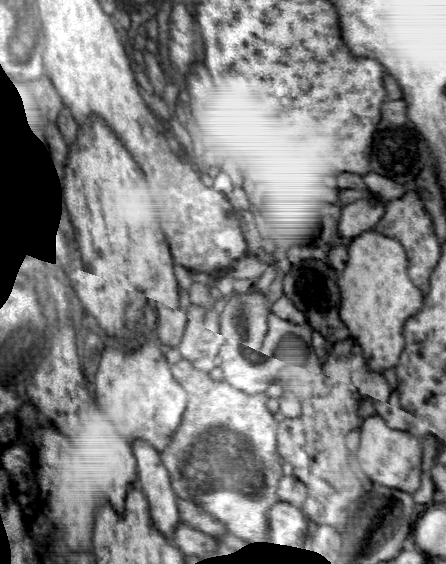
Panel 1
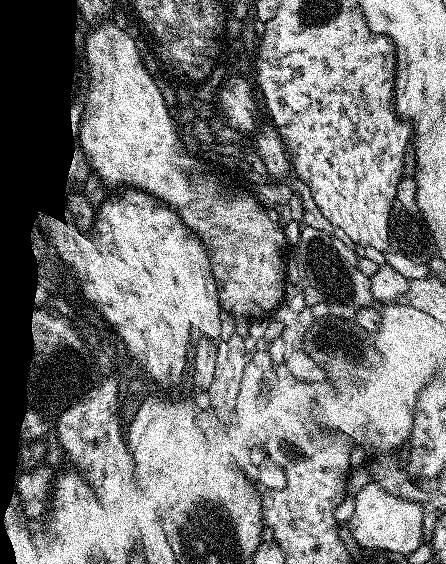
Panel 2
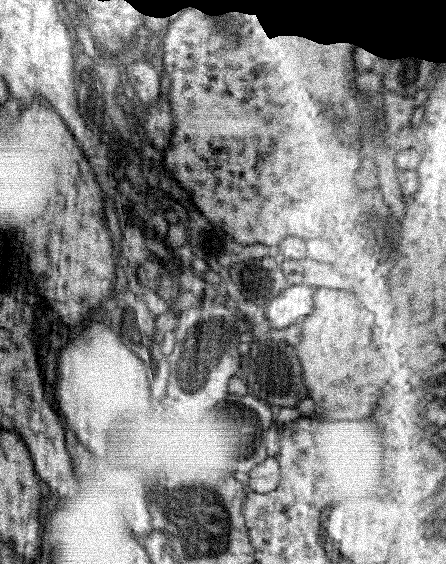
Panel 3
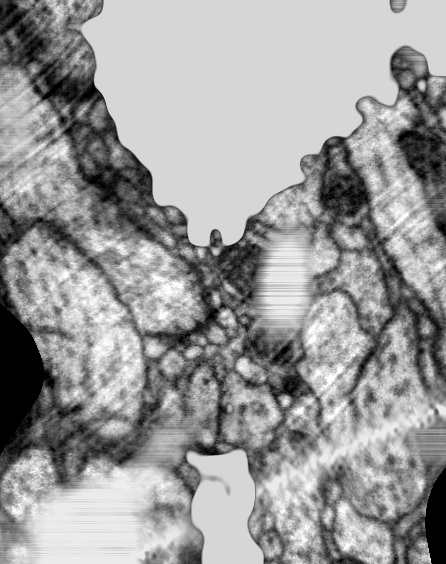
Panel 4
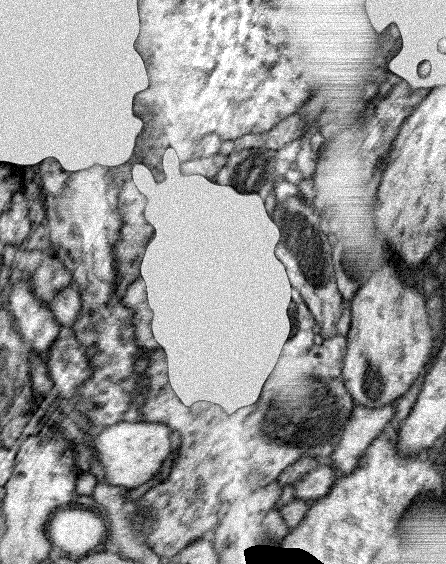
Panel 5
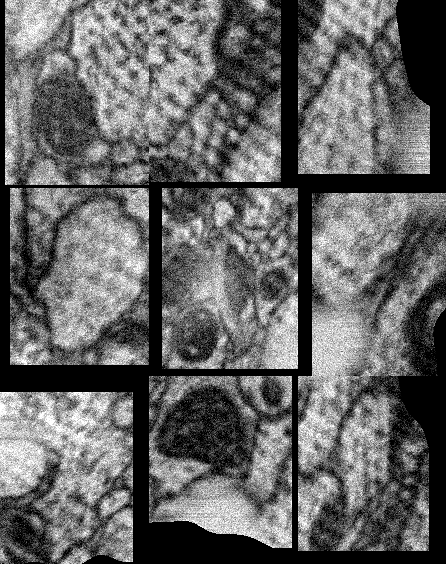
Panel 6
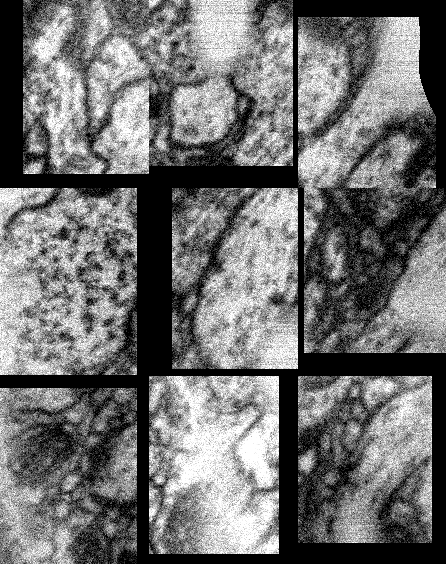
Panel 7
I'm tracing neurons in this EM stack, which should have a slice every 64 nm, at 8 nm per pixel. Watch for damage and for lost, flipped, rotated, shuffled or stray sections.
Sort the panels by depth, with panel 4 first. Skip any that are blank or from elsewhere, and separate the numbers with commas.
4, 2, 1, 7, 6, 5, 3

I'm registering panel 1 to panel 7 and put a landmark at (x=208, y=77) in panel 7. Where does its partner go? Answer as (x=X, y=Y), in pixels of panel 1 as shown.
(x=386, y=416)

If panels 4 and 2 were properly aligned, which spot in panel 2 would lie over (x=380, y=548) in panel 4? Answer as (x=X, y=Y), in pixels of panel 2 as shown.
(x=406, y=532)

